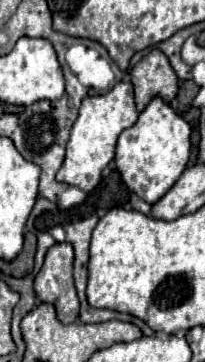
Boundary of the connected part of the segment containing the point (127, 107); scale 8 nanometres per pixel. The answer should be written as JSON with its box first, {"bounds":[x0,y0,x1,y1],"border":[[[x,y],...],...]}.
{"bounds":[56,81,138,193],"border":[[[118,81],[108,93],[86,97],[80,107],[80,115],[70,131],[70,141],[66,145],[66,159],[56,173],[56,179],[82,191],[90,193],[100,183],[102,169],[114,159],[114,147],[118,135],[132,127],[138,119],[138,111],[134,105],[132,85],[128,81]]]}

